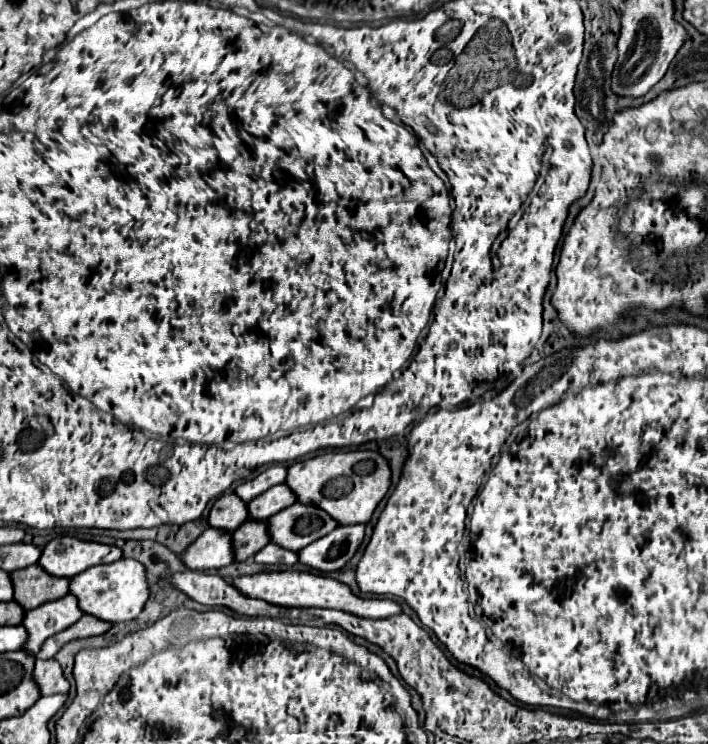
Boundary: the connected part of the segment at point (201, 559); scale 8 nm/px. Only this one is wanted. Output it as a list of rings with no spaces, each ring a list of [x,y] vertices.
[[[207,528],[187,550],[181,554],[181,562],[191,570],[211,570],[233,564],[231,534],[215,528]]]

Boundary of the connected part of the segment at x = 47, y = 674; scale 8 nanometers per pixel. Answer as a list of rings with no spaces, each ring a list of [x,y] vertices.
[[[53,658],[51,660],[35,660],[33,678],[35,678],[35,684],[39,686],[41,696],[69,692],[69,682],[63,678],[63,670]]]

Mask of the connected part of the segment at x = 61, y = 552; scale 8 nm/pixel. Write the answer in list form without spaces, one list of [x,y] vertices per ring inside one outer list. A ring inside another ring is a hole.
[[[59,536],[43,548],[39,566],[47,574],[59,578],[73,578],[91,566],[109,564],[119,560],[121,556],[123,552],[117,546],[83,542],[71,536]]]

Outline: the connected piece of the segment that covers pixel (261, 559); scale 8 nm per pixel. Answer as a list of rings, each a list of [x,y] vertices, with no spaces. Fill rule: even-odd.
[[[267,544],[265,548],[261,548],[255,554],[255,562],[257,564],[285,564],[285,566],[293,566],[297,562],[297,554],[291,550],[283,550],[275,544]]]

